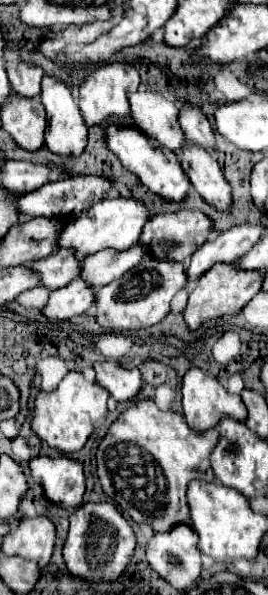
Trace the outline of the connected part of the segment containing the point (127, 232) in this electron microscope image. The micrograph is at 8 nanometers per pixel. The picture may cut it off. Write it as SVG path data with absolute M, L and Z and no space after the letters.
M122 197L104 199L104 201L98 201L96 205L84 209L84 213L80 213L74 221L70 221L62 227L62 233L58 237L58 247L74 249L74 253L80 261L86 255L92 255L106 247L124 251L138 243L140 231L146 221L148 221L148 211L146 211L144 203L134 201L134 199L122 199Z

